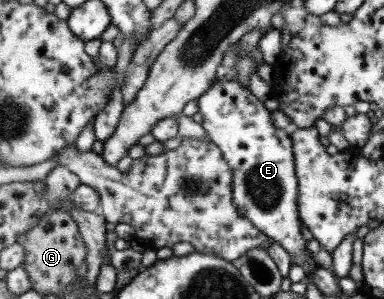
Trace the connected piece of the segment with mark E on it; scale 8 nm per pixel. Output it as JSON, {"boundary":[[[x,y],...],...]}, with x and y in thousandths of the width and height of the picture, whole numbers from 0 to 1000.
{"boundary":[[[609,268],[557,274],[513,338],[518,381],[529,391],[521,421],[529,428],[534,455],[573,502],[576,522],[599,562],[602,672],[617,692],[617,709],[711,809],[729,816],[753,849],[789,849],[799,870],[789,890],[792,906],[810,916],[826,883],[815,866],[818,849],[794,833],[799,806],[789,803],[779,776],[786,742],[776,726],[768,669],[773,592],[766,579],[755,448],[747,448],[745,435],[714,428],[701,405],[706,371],[695,371],[685,358],[685,341],[654,318],[646,294],[633,294]]]}

